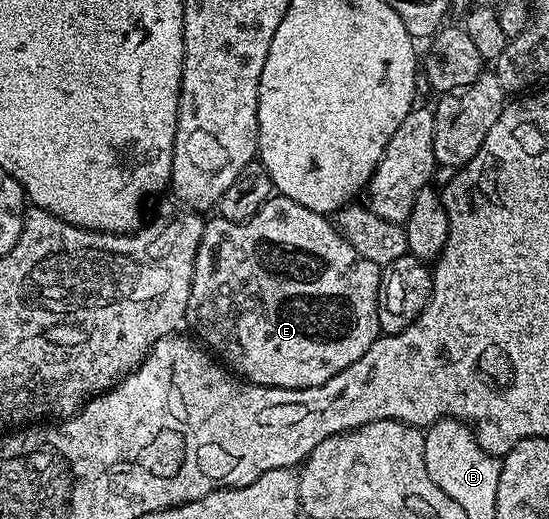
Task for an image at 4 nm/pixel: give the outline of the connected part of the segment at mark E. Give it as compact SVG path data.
M272 195L263 203L260 211L256 211L256 215L252 215L247 221L229 221L217 215L211 217L211 221L207 220L202 226L185 320L188 325L190 321L191 327L194 328L193 336L239 378L245 379L251 385L267 385L281 389L316 387L320 383L328 383L332 375L340 375L344 367L352 367L352 363L356 363L360 355L364 355L364 351L368 351L368 347L372 347L372 343L378 340L378 292L382 286L382 269L372 263L372 259L364 259L364 255L360 255L360 251L356 251L356 247L352 247L352 243L342 237L337 225L327 214L308 211L308 207L300 207L300 203L292 199Z

